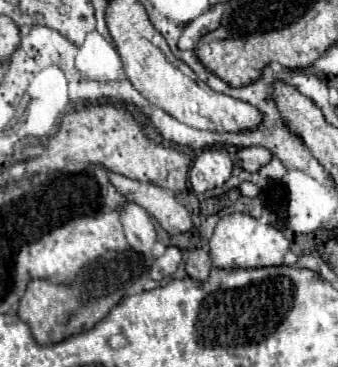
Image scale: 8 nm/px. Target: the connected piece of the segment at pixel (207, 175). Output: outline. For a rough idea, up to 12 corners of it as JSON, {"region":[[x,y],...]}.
{"region":[[225,148],[197,154],[189,182],[195,192],[221,188],[233,172]]}

